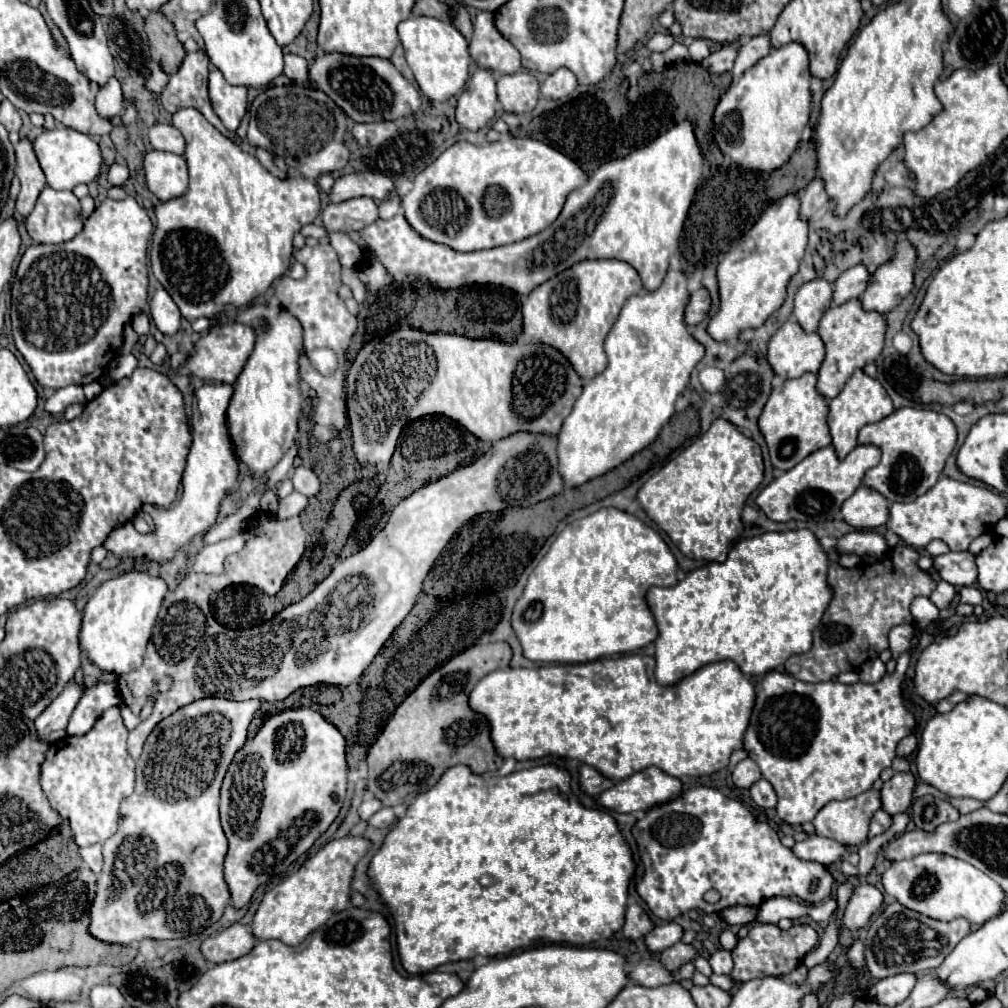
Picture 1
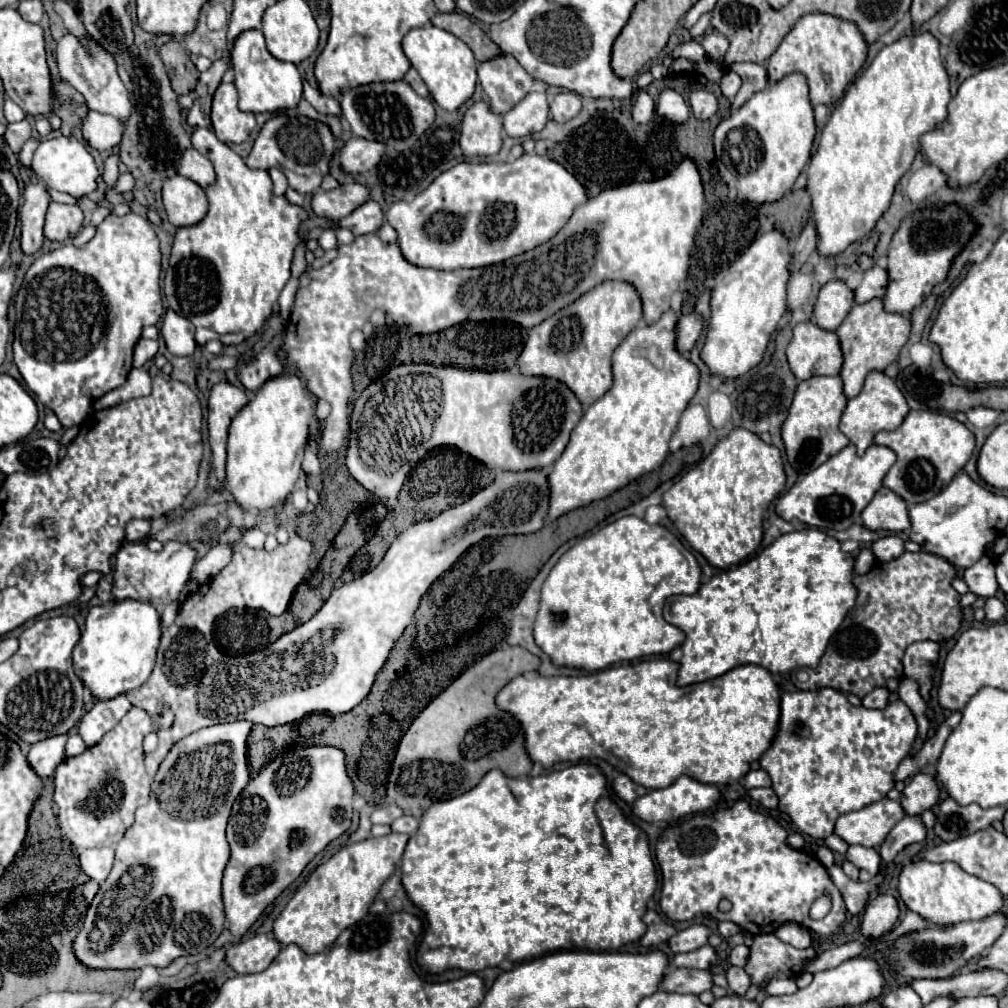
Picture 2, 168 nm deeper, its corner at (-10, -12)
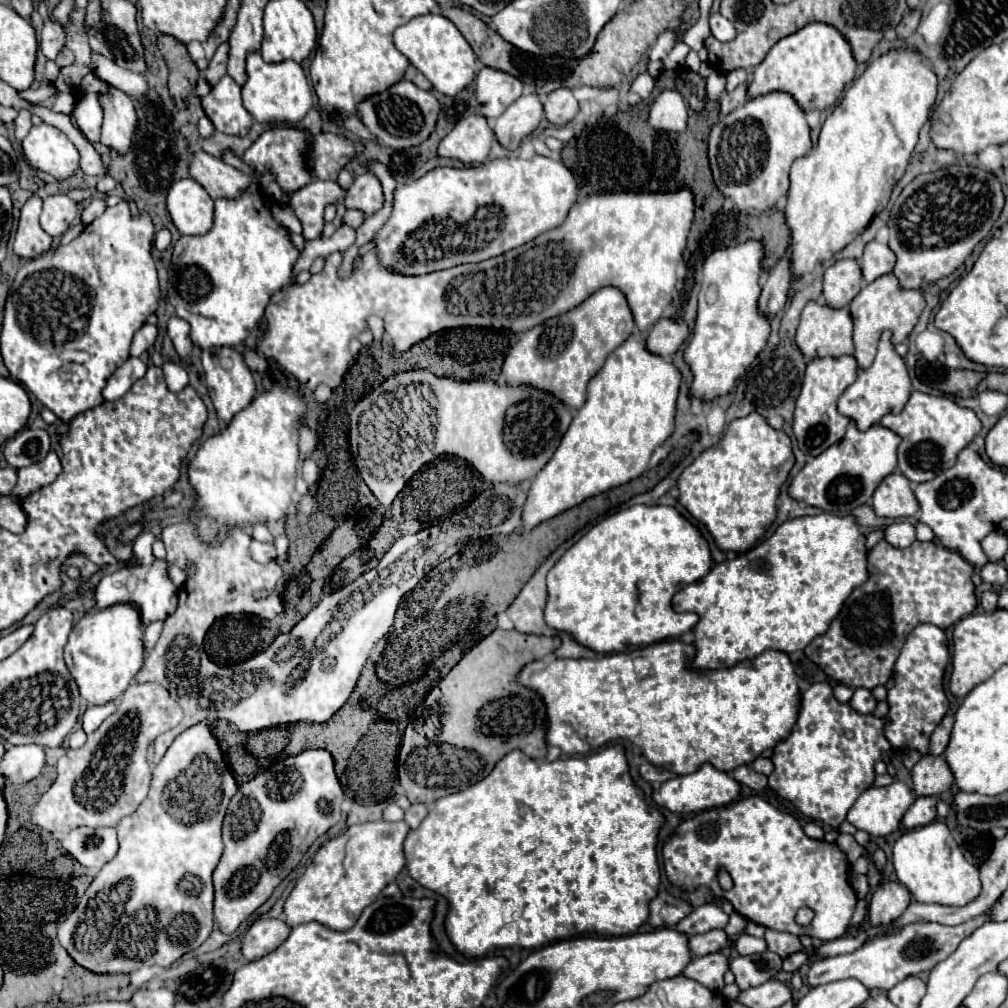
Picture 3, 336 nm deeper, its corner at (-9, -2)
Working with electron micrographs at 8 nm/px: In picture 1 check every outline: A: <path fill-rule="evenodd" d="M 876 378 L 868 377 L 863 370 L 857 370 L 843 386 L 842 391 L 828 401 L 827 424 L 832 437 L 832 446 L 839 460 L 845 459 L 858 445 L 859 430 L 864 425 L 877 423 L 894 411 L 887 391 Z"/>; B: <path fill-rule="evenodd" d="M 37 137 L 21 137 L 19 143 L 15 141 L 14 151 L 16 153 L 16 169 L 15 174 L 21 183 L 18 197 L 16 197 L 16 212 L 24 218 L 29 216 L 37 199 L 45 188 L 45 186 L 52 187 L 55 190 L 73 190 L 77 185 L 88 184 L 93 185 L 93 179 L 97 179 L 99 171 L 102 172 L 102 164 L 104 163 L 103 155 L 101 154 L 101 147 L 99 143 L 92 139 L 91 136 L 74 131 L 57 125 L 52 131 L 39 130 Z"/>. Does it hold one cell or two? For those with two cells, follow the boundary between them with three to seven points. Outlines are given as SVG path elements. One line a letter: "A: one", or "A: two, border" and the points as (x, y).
A: one
B: two, border (33, 137), (32, 148), (47, 185)

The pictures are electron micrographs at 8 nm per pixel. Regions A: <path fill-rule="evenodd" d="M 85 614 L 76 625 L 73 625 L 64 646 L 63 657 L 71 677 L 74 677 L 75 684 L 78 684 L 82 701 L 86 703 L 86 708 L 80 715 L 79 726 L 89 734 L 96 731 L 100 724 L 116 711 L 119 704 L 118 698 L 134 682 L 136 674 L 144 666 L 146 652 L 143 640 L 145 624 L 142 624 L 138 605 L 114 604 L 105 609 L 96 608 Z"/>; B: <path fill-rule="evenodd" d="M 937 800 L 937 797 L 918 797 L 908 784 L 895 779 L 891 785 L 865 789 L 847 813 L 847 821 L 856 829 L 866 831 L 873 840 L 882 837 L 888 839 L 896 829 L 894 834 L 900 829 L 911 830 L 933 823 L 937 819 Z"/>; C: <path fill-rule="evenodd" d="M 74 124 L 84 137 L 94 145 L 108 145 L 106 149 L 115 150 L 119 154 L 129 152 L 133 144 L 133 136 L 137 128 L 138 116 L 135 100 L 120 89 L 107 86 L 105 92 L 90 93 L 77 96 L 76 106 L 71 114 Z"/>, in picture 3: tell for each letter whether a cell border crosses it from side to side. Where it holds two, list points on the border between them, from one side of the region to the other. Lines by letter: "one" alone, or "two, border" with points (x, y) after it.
A: two, border (117, 700), (112, 699), (103, 704), (86, 705)
B: two, border (916, 796), (901, 816), (901, 828)
C: two, border (98, 94), (98, 102), (102, 109), (99, 142)

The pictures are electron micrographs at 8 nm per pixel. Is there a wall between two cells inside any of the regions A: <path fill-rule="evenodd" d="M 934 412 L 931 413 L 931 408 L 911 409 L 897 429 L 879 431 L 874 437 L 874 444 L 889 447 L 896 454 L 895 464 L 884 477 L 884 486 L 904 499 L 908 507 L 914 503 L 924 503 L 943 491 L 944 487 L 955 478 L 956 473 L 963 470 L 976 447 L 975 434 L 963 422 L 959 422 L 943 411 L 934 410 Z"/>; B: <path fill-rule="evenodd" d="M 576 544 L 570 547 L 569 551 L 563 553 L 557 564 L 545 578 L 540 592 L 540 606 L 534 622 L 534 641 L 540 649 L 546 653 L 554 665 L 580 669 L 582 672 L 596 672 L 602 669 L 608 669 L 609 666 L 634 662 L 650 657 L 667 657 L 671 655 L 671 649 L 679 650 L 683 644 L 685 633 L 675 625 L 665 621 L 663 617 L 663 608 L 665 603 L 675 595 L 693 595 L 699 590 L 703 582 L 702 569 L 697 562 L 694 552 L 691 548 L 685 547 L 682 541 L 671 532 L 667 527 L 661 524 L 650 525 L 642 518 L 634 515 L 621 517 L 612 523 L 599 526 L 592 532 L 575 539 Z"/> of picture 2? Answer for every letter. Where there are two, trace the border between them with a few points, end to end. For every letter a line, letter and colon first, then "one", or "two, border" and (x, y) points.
A: one
B: one

